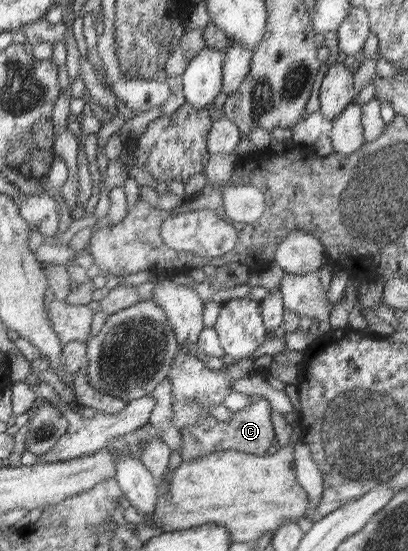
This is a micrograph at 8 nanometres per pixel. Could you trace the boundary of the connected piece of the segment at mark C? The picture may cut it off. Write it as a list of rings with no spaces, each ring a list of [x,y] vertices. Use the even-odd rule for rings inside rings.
[[[258,395],[250,396],[250,404],[243,410],[232,412],[232,420],[218,422],[211,415],[199,417],[197,423],[186,425],[180,430],[181,447],[179,447],[182,462],[196,460],[221,451],[240,451],[245,454],[264,456],[271,442],[275,440],[271,414],[269,414],[269,401]]]

